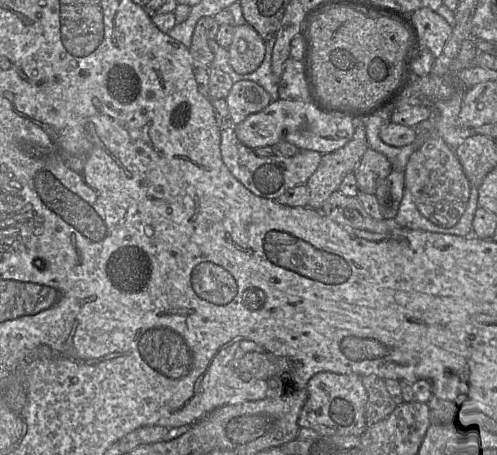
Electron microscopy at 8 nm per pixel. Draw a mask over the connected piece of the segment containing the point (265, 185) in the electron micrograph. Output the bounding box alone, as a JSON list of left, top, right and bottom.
[220,127,322,200]

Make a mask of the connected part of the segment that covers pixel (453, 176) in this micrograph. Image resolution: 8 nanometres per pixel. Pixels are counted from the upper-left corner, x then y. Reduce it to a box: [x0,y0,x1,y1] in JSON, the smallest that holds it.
[403,133,471,227]

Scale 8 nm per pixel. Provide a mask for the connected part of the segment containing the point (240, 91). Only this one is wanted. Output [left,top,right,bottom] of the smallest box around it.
[226,80,271,125]

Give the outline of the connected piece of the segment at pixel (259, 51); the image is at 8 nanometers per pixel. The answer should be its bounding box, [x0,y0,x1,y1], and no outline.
[228,23,266,74]

